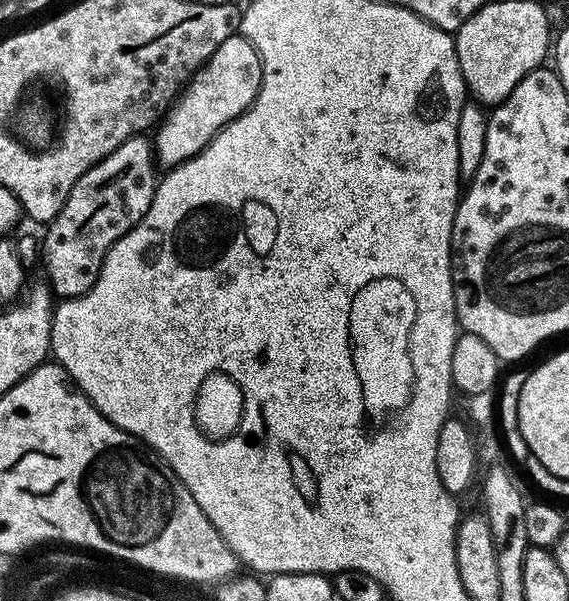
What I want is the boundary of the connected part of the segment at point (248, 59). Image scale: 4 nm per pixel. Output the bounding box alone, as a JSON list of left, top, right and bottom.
[152,33,262,168]

